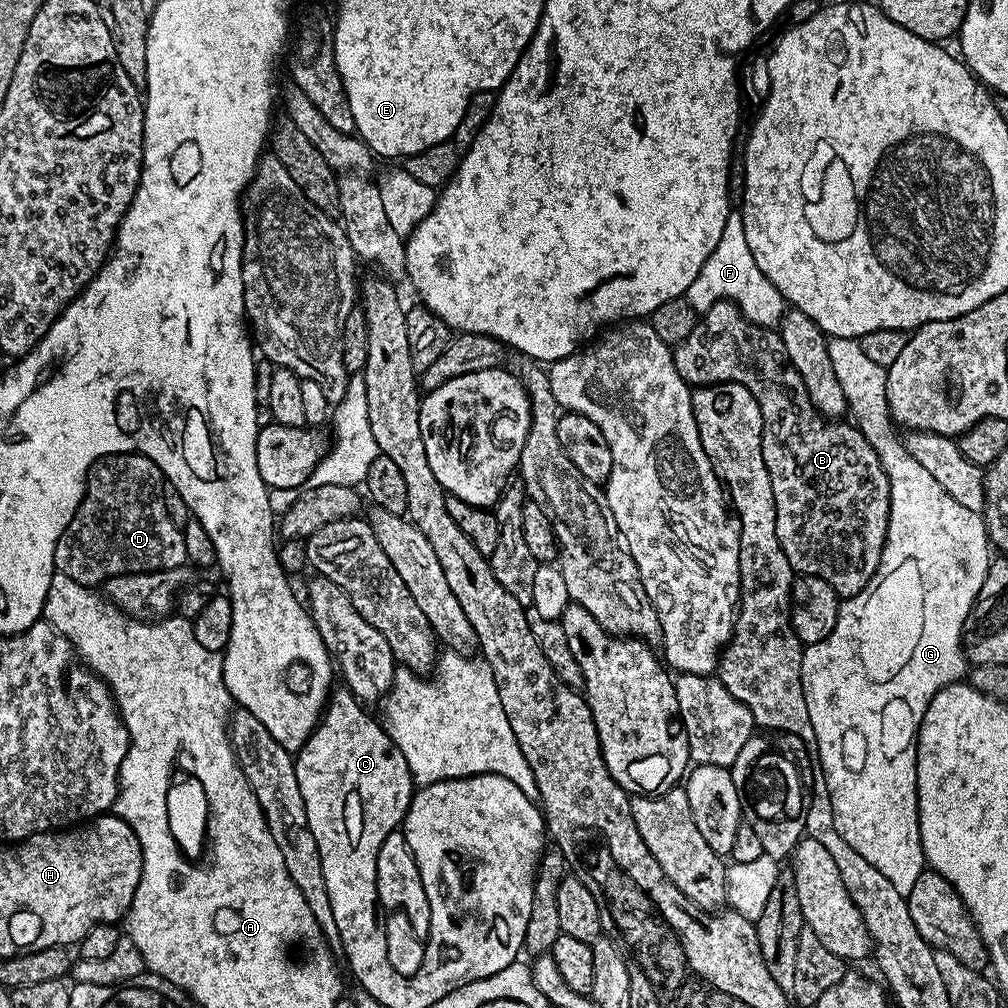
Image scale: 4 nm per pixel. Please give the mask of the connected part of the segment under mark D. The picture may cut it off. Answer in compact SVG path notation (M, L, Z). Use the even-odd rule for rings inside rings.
M118 452L93 464L88 472L82 502L62 538L58 538L56 571L66 574L66 578L74 578L79 584L100 586L105 580L125 576L128 572L163 572L165 568L185 567L188 555L184 533L167 517L163 488L158 466L138 452Z

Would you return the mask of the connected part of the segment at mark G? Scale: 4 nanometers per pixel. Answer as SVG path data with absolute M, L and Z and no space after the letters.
M890 440L884 444L879 443L876 447L878 458L882 462L882 466L886 470L886 478L890 486L890 518L888 519L888 533L886 534L886 542L882 550L882 558L878 570L870 578L867 588L863 588L857 596L849 596L844 603L841 603L838 610L838 622L834 626L834 630L830 630L830 634L826 634L826 638L822 638L822 642L814 642L804 648L802 654L802 690L806 698L806 710L810 710L810 722L814 726L814 745L815 751L820 751L820 760L818 756L818 768L824 771L824 784L828 787L828 800L832 803L832 816L830 823L836 827L838 834L842 834L842 838L846 838L846 842L850 842L850 846L854 846L854 850L858 850L858 854L862 854L862 858L866 858L866 862L870 862L874 866L878 866L882 870L882 874L886 874L886 878L890 878L890 882L894 882L894 886L898 890L898 894L908 897L910 890L914 886L914 882L918 882L918 878L926 871L926 861L924 859L924 851L922 850L922 842L920 841L920 811L918 810L918 798L916 797L916 736L920 732L920 723L926 714L926 710L930 706L930 702L934 698L934 694L938 694L938 690L945 688L947 684L955 684L965 679L966 673L969 671L970 664L964 654L963 638L964 638L964 623L970 614L970 610L976 605L976 599L980 597L980 591L984 585L984 579L988 573L990 563L990 555L988 556L988 540L990 544L990 528L986 523L983 515L979 512L969 512L966 506L961 506L958 502L954 502L954 498L950 498L950 494L946 494L946 490L942 490L942 486L938 486L936 479L927 473L918 462L914 462L914 458L910 455L907 449Z

